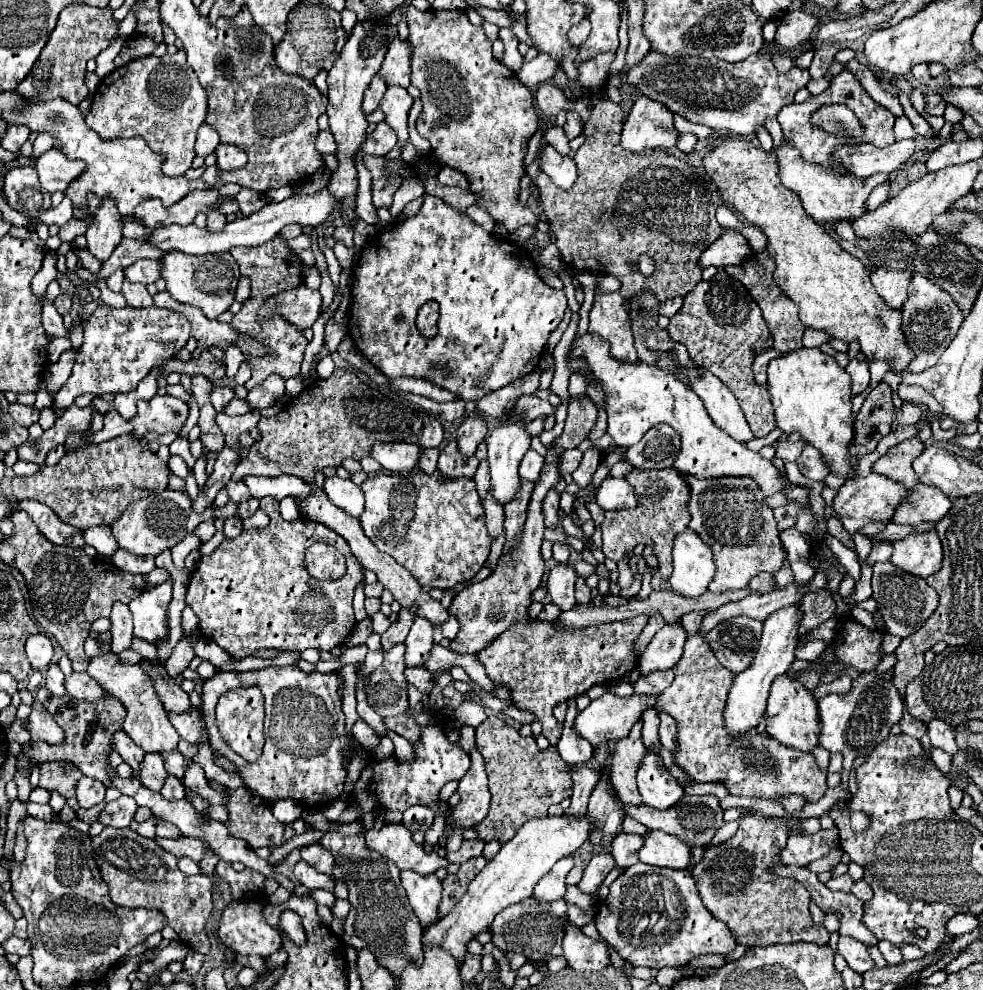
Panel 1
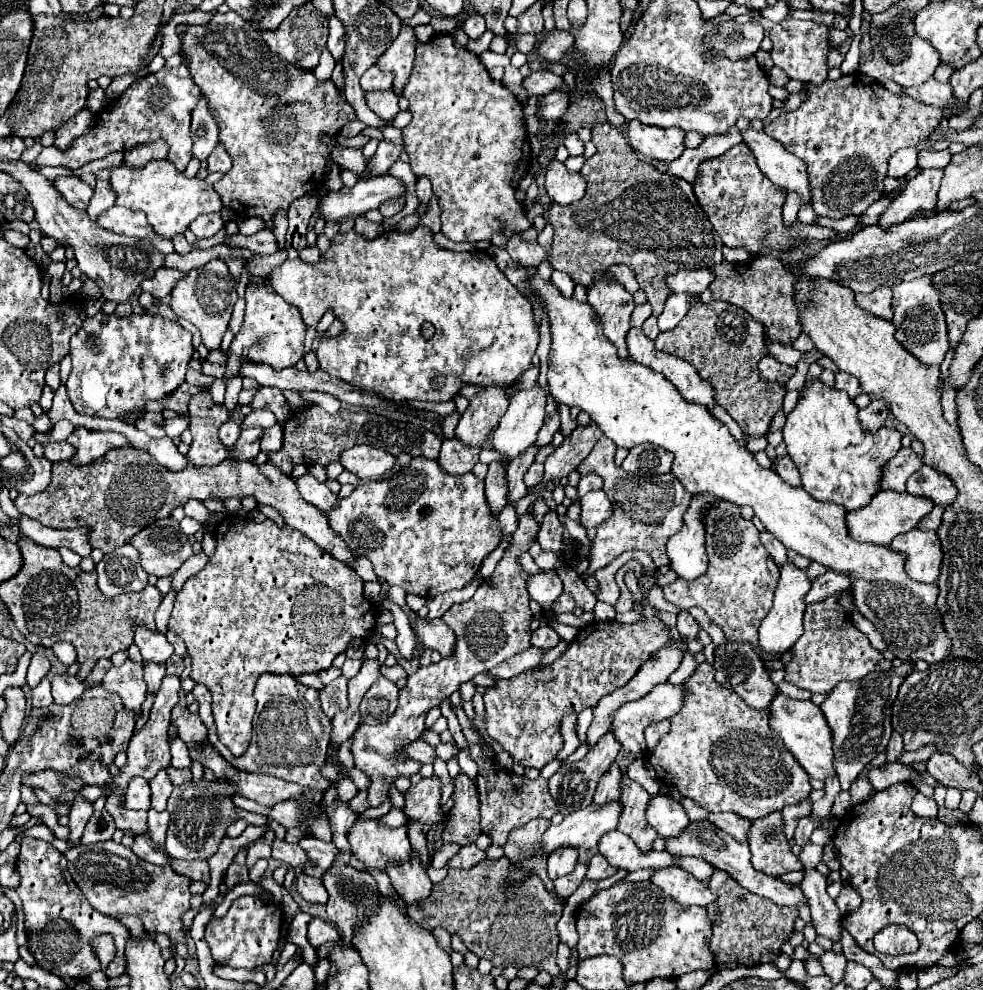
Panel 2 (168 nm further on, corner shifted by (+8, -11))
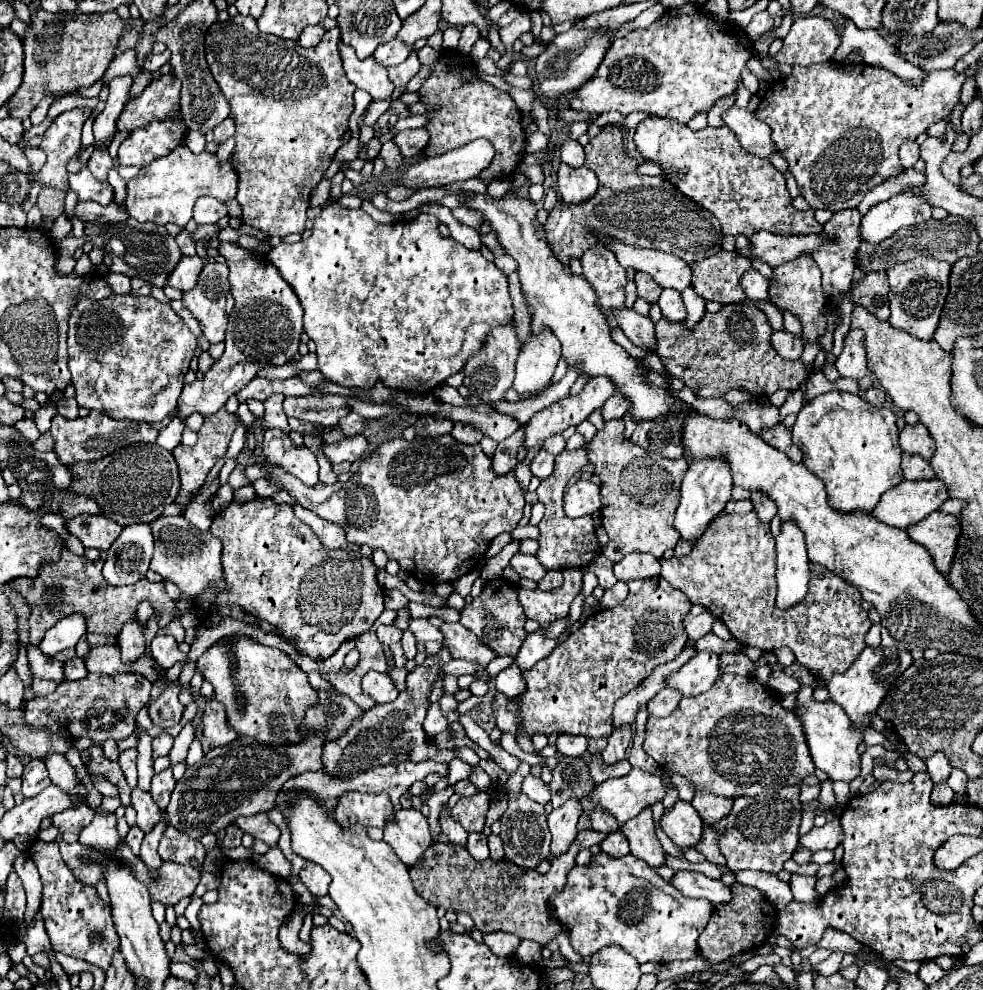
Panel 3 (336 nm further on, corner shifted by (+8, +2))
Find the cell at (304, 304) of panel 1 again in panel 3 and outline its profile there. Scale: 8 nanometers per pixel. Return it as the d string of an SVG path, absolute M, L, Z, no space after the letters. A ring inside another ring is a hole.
M224 241L218 251L226 257L226 265L230 269L230 293L236 303L228 317L224 355L210 367L204 379L196 379L182 389L178 399L178 417L182 421L192 413L202 413L204 417L218 413L232 395L256 377L258 369L292 361L300 345L304 309L294 289L280 277L280 271L270 261L256 259L252 251L238 247L236 243Z

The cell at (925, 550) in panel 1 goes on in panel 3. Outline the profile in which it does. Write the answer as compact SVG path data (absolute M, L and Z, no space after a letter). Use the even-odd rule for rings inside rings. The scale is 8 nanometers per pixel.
M934 511L920 523L906 529L908 537L920 545L924 545L934 559L934 565L940 573L948 573L952 569L960 529L960 517Z

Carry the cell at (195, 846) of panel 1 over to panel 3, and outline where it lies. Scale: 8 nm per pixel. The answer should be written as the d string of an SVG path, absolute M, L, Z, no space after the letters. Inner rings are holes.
M138 825L130 827L130 831L128 831L128 835L126 835L126 843L128 843L128 847L132 849L134 855L140 855L140 843L142 843L142 837L144 837L144 833L140 831Z

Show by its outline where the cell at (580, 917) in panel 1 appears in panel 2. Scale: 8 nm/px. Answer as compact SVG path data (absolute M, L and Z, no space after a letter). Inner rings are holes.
M559 943L558 945L558 956L556 958L556 962L558 962L558 966L560 966L560 970L562 974L565 974L570 961L570 949L563 943Z

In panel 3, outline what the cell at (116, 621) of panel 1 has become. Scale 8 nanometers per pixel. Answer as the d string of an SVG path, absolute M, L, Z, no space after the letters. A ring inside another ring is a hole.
M74 657L64 663L64 679L78 681L82 677L86 677L86 667L84 667L84 661L80 661L80 657Z

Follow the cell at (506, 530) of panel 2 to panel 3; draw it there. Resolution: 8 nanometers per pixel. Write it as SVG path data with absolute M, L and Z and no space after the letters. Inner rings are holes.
M528 449L528 451L526 451L524 461L522 461L522 463L518 463L518 465L516 465L516 469L514 469L516 479L518 479L518 483L520 483L522 487L528 487L528 483L530 483L530 479L532 479L532 473L530 473L528 465L532 463L532 457L534 457L536 453L538 453L538 449Z

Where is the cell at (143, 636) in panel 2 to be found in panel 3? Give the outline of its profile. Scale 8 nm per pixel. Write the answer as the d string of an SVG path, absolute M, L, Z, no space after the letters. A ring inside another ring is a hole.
M158 635L156 639L152 639L150 651L152 651L152 657L156 659L156 663L160 663L166 669L176 663L186 663L186 659L188 659L188 655L178 649L178 641L170 639L170 637Z

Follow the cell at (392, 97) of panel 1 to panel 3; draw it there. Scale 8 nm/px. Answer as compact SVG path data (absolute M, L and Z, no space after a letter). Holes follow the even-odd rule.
M340 41L340 57L344 65L346 77L358 87L366 89L372 99L386 99L394 91L394 83L388 79L386 69L382 65L376 65L376 61L370 59L358 59L354 49L350 45L344 45Z

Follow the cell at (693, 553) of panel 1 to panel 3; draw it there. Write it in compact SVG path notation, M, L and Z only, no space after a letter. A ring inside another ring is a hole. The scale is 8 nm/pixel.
M704 457L704 459L692 459L690 467L682 481L682 497L680 507L676 511L674 527L680 531L682 539L698 539L704 535L708 523L726 507L730 501L732 491L732 471L724 457Z

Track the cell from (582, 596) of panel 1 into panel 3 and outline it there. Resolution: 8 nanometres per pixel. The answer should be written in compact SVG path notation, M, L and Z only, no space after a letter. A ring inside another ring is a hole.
M550 571L550 573L546 573L542 579L540 579L540 583L538 583L538 587L542 589L542 591L554 591L554 589L558 589L562 585L562 571Z

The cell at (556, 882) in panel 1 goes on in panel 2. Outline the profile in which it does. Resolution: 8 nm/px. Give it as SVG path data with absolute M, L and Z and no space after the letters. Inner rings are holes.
M572 848L552 852L548 858L548 876L554 880L554 878L560 878L562 874L568 874L570 870L574 870L576 858L578 858L578 852Z

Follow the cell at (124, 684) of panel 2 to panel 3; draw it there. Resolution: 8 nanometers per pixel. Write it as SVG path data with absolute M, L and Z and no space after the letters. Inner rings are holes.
M138 619L128 621L128 625L124 625L124 629L118 635L118 645L122 649L122 659L124 661L130 663L130 661L142 657L144 651L146 651L144 623L140 623Z

